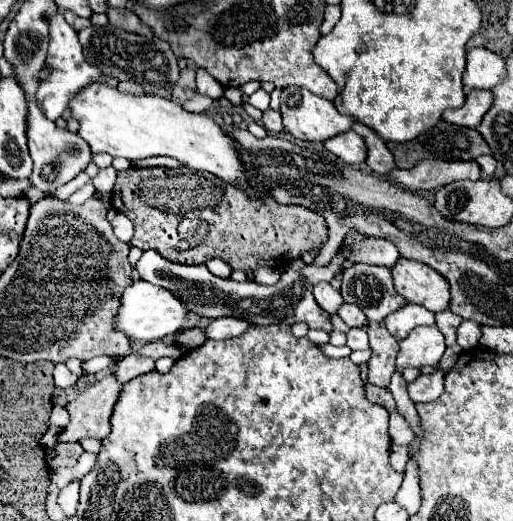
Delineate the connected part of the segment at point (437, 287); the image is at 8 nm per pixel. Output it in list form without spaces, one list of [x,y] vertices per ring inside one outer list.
[[[400,257],[392,267],[394,287],[410,303],[418,303],[434,313],[448,309],[450,291],[448,281],[432,267]]]

